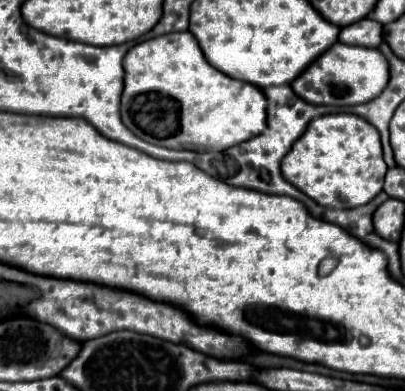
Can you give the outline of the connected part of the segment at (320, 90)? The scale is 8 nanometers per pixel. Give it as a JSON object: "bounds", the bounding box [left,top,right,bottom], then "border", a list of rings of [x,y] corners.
{"bounds":[291,43,387,107],"border":[[[335,43],[323,57],[317,57],[293,83],[291,87],[299,97],[313,105],[333,105],[333,107],[349,107],[371,101],[371,97],[379,97],[383,93],[383,85],[387,85],[387,59],[379,49],[359,47]]]}

